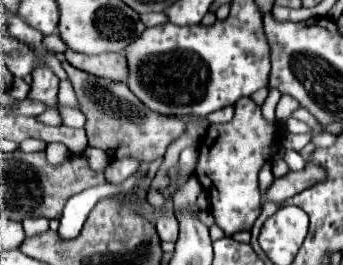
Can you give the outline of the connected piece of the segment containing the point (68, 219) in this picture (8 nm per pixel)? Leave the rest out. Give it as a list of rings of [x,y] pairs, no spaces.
[[[134,172],[130,178],[126,178],[120,184],[112,184],[112,182],[104,182],[100,186],[94,186],[90,190],[84,190],[80,194],[74,194],[66,206],[64,206],[64,214],[60,218],[60,228],[58,234],[64,238],[76,238],[90,214],[90,210],[96,206],[98,200],[102,198],[110,198],[110,196],[120,196],[130,192],[134,186],[138,186],[138,182],[144,178],[144,172]]]

